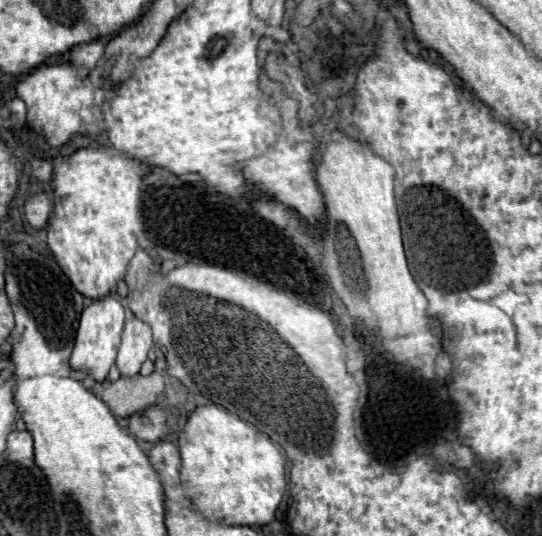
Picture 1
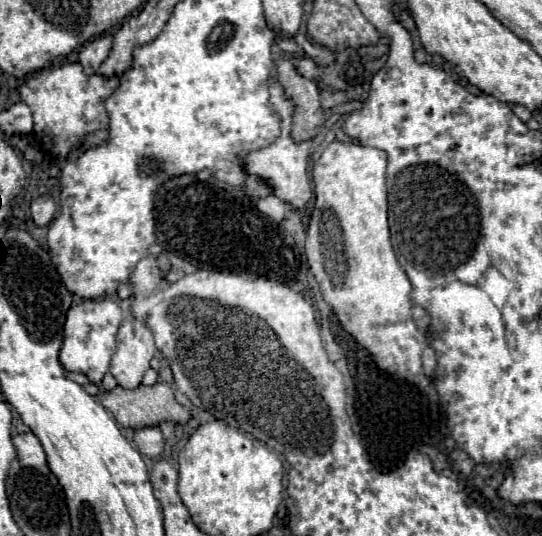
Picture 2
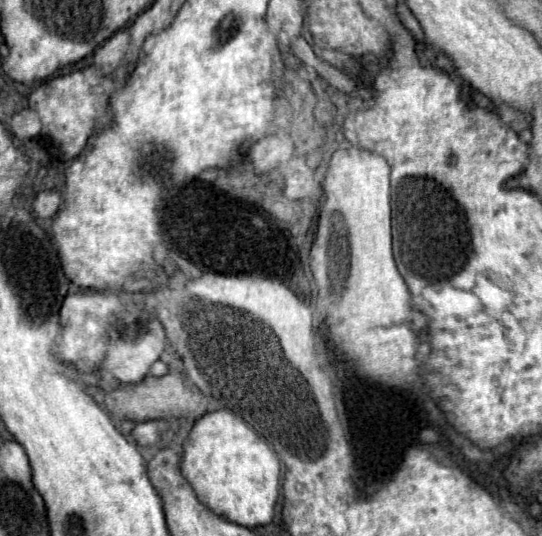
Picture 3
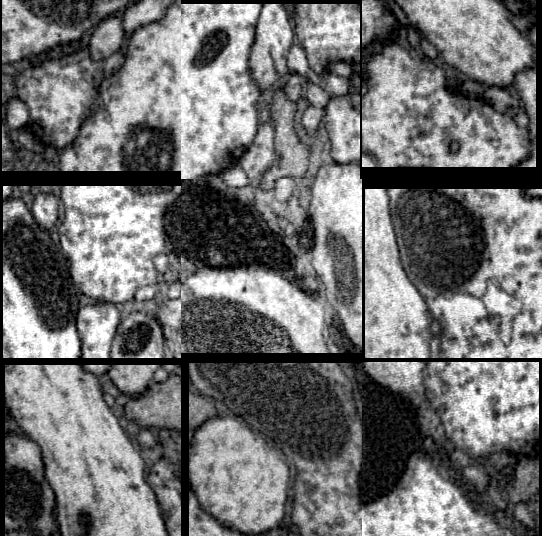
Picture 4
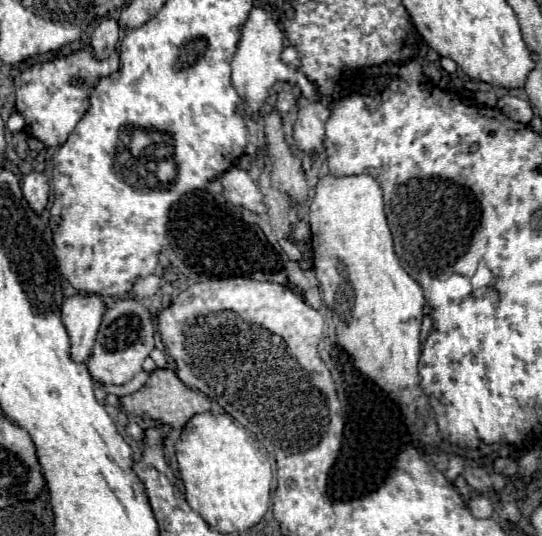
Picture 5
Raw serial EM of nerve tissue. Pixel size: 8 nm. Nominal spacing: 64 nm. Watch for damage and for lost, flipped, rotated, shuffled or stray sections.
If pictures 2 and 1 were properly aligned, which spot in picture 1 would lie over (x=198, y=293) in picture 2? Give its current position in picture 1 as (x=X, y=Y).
(x=188, y=285)

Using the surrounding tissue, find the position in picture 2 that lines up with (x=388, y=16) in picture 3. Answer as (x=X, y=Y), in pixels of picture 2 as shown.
(x=386, y=16)

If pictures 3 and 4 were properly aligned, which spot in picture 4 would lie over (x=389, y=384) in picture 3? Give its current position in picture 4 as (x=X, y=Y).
(x=398, y=385)

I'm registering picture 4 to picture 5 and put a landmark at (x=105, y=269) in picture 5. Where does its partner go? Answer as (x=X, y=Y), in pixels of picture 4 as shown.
(x=115, y=279)

